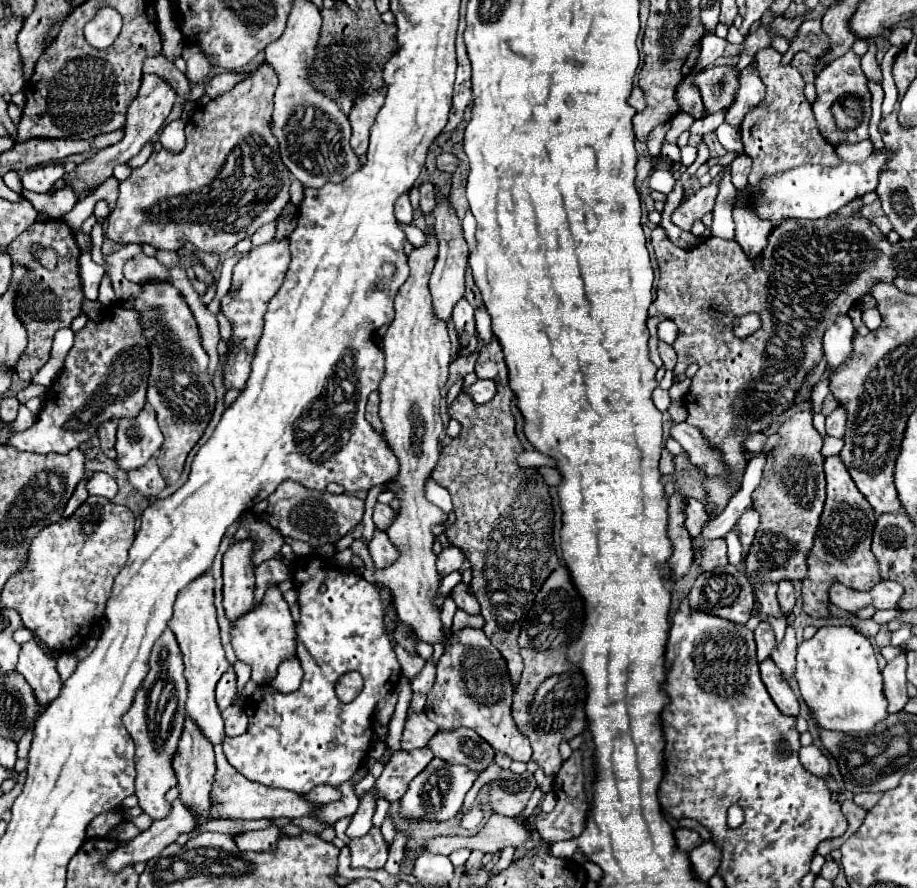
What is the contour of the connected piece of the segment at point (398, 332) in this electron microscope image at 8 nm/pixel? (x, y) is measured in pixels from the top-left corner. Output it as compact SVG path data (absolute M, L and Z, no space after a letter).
M428 235L428 245L422 249L414 249L408 257L408 265L410 265L410 275L406 279L406 283L400 287L396 301L394 301L394 321L390 323L386 335L384 335L384 375L380 379L380 421L384 425L384 439L388 443L388 447L392 449L392 453L398 457L400 463L400 471L396 475L396 479L390 479L386 483L386 489L392 491L396 495L396 499L400 499L400 515L396 517L396 521L388 527L386 535L392 539L392 543L396 543L396 547L400 547L400 555L396 559L396 563L392 563L390 567L382 569L382 571L364 571L364 579L368 579L370 583L382 583L384 587L388 587L388 591L392 591L392 599L398 611L398 619L402 623L406 623L422 641L434 645L438 639L442 637L442 621L440 621L440 611L434 609L432 599L436 595L436 589L440 585L440 575L436 571L436 555L432 553L432 543L434 543L434 535L430 531L430 527L434 523L440 523L446 515L440 507L436 507L434 503L430 503L424 495L424 487L426 481L430 479L430 473L434 471L434 467L438 465L438 457L440 457L440 443L438 437L442 435L444 427L442 427L442 419L438 413L438 401L440 401L440 389L444 387L446 379L448 379L448 365L450 365L450 339L448 339L448 331L446 331L446 323L440 323L434 317L434 309L432 309L432 297L430 297L430 289L428 289L428 281L430 281L430 273L434 267L434 255L438 251L438 243L434 237Z

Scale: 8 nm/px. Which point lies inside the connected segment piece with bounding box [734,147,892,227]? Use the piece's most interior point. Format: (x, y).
(811, 192)

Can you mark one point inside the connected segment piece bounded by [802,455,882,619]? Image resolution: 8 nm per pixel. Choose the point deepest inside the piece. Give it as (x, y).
(841, 554)

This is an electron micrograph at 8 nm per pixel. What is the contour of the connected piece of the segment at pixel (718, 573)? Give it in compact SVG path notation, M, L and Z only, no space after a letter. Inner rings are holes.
M724 565L724 567L716 567L712 571L706 571L702 573L694 587L690 589L690 605L694 609L700 609L700 611L706 611L706 613L712 613L712 615L718 615L718 617L724 617L724 619L730 619L734 623L740 623L744 625L750 615L752 615L752 609L754 609L754 595L752 595L752 585L748 581L748 577L734 565ZM706 591L718 591L718 599L716 603L710 603Z

